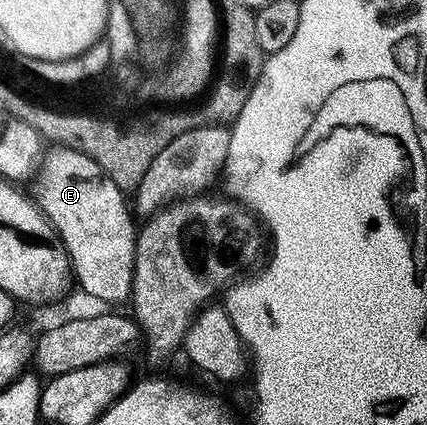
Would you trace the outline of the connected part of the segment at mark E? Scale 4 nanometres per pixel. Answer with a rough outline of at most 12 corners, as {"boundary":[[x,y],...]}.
{"boundary":[[54,146],[37,205],[84,293],[126,302],[136,222],[80,150]]}

